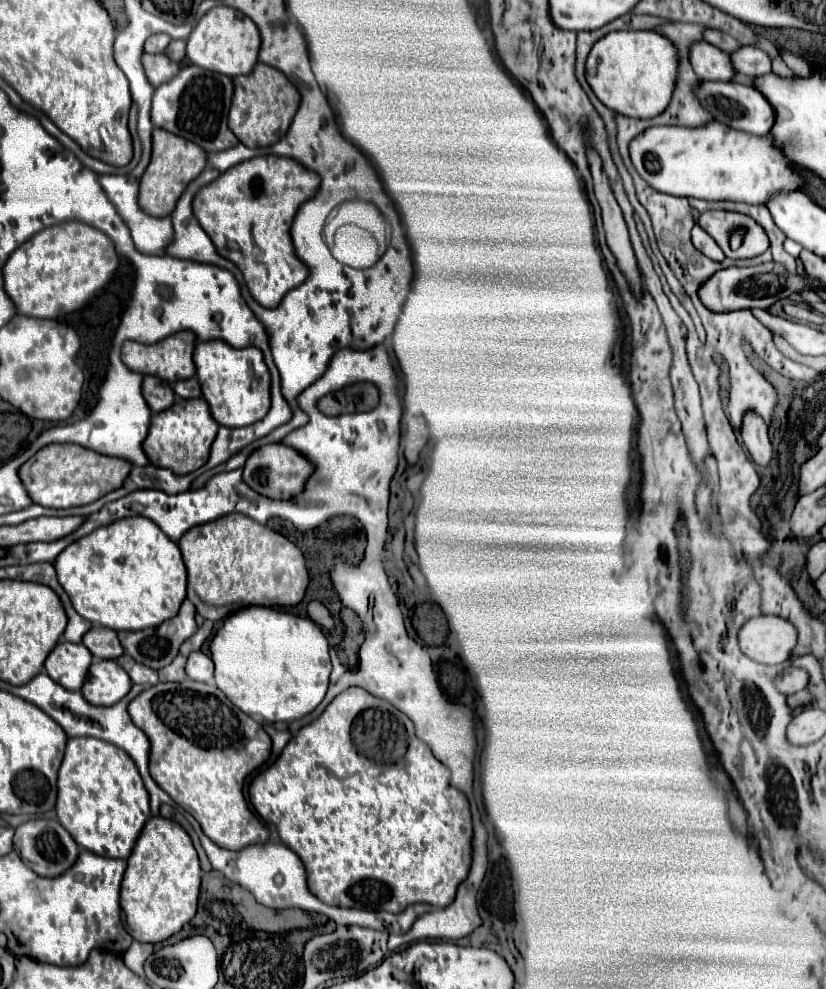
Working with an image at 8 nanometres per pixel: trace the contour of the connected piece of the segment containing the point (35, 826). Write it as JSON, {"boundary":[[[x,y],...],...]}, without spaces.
{"boundary":[[[42,818],[28,820],[16,828],[14,848],[28,868],[32,868],[38,876],[46,876],[46,878],[62,876],[66,870],[74,866],[80,854],[80,846],[74,842],[74,838],[64,830],[64,826],[58,820],[42,820]]]}

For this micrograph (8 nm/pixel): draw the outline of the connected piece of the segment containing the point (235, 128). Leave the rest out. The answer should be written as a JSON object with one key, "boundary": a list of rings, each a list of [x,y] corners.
{"boundary":[[[256,64],[254,72],[234,78],[234,98],[228,116],[228,126],[242,144],[250,148],[266,148],[276,144],[290,128],[292,118],[300,106],[300,92],[276,68]]]}

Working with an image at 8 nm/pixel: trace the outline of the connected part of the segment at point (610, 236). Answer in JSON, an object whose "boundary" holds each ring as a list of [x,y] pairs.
{"boundary":[[[588,144],[586,148],[590,172],[594,178],[594,192],[602,208],[602,220],[604,220],[604,230],[606,230],[606,240],[612,252],[616,252],[616,260],[624,272],[628,272],[628,280],[632,280],[632,292],[640,296],[640,274],[638,274],[638,264],[636,256],[632,252],[632,244],[628,240],[628,228],[622,218],[622,210],[612,194],[612,188],[608,184],[608,176],[602,170],[602,160],[598,152]]]}

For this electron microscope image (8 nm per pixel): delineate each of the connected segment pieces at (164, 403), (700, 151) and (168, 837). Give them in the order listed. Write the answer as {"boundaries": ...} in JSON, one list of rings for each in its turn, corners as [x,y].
{"boundaries":[[[[146,376],[142,384],[142,392],[144,392],[144,398],[148,398],[148,406],[152,408],[154,414],[170,408],[176,400],[174,388],[158,376]]],[[[718,120],[698,128],[648,128],[630,142],[630,158],[654,190],[708,202],[730,200],[764,206],[776,192],[796,192],[806,186],[806,178],[794,170],[794,162],[780,152],[770,134],[752,136]]],[[[162,816],[150,818],[128,858],[120,890],[120,904],[130,936],[138,942],[158,944],[180,932],[196,914],[200,882],[202,870],[190,836],[172,820]]]]}

